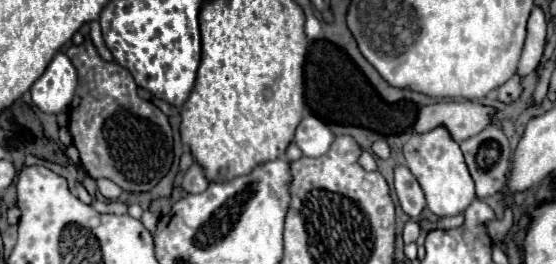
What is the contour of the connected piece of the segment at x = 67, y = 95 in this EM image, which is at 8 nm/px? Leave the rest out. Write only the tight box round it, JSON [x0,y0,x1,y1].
[33,53,77,113]

